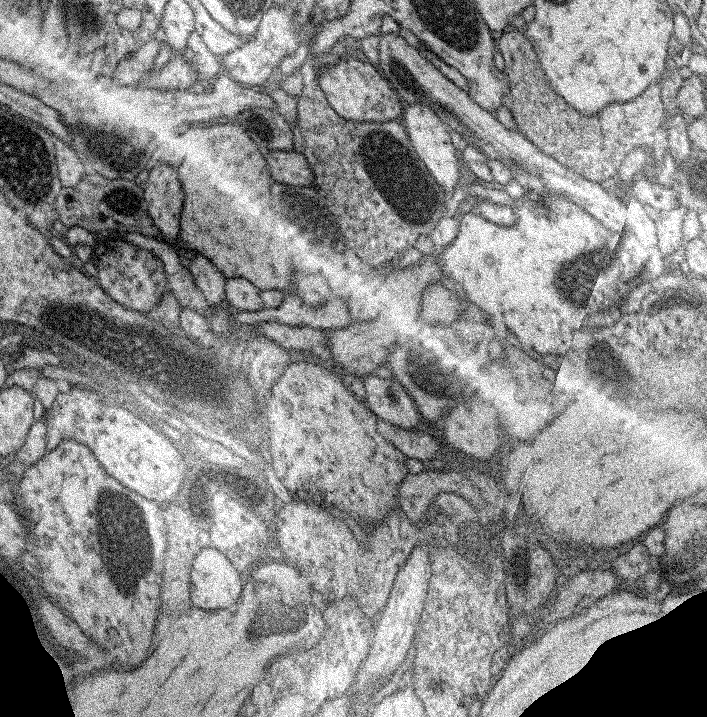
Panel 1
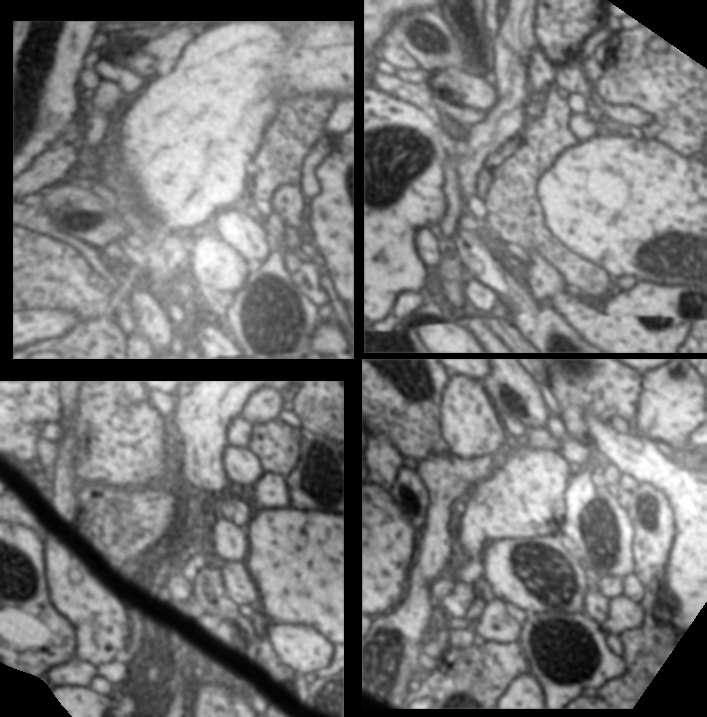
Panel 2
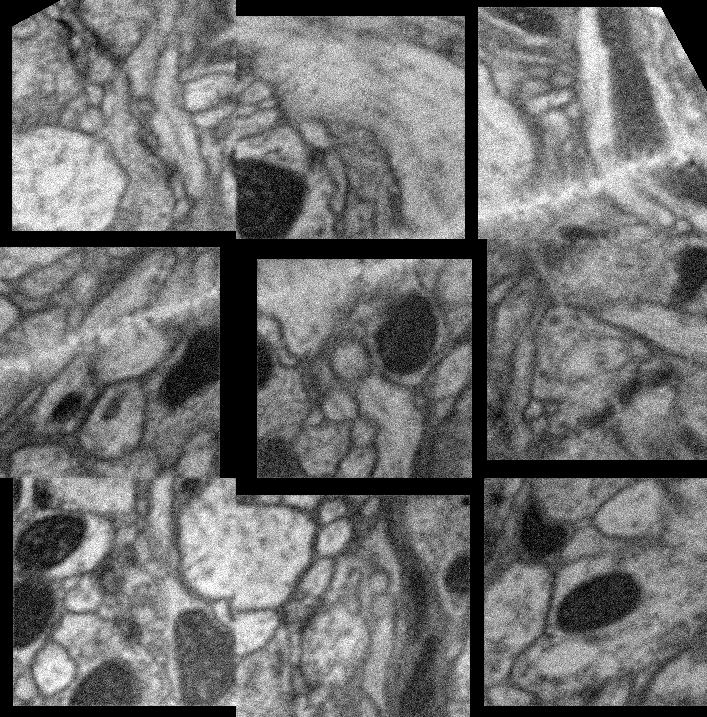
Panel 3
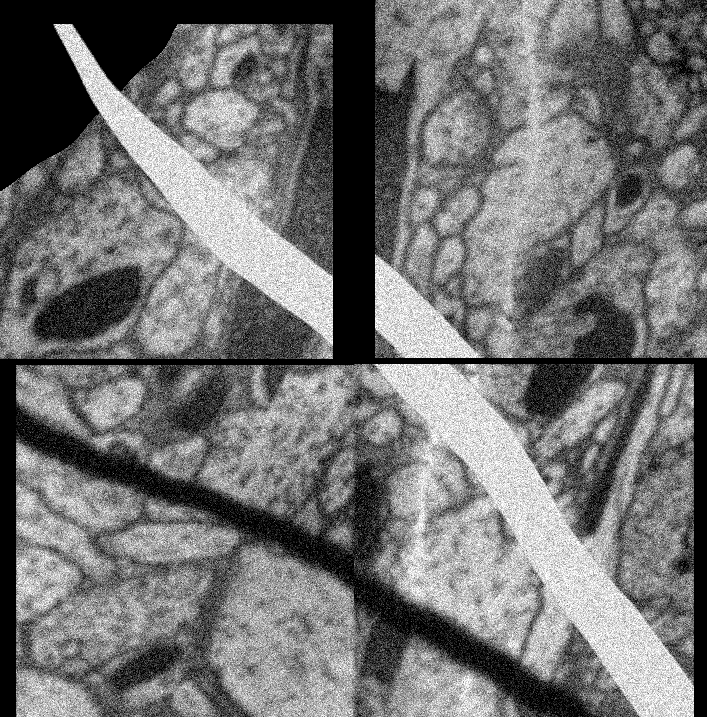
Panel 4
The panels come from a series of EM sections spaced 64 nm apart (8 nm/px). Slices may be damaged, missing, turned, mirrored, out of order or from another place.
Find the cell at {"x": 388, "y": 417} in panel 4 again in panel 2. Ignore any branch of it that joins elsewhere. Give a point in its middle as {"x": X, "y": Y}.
{"x": 265, "y": 404}

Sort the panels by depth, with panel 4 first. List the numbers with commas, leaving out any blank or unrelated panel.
4, 1, 2, 3

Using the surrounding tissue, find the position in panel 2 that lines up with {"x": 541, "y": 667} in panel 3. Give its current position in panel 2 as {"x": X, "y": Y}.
{"x": 45, "y": 638}

